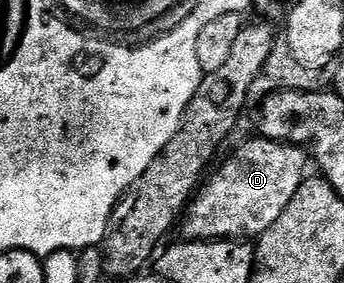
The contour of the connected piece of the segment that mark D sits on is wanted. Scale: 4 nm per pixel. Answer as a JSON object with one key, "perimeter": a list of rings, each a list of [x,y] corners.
{"perimeter":[[[254,137],[239,152],[236,153],[235,159],[231,159],[211,180],[208,178],[206,182],[198,188],[197,194],[192,198],[189,206],[186,208],[185,214],[181,219],[181,228],[183,227],[182,238],[187,241],[214,241],[217,239],[230,239],[232,241],[255,241],[260,235],[266,233],[273,225],[273,221],[277,221],[277,217],[281,217],[281,213],[285,213],[285,209],[289,205],[289,201],[293,201],[293,197],[297,193],[297,189],[301,189],[301,185],[308,179],[309,171],[307,171],[307,159],[309,163],[309,155],[307,155],[302,146],[294,143],[278,143],[272,139],[264,139],[262,137]]]}

